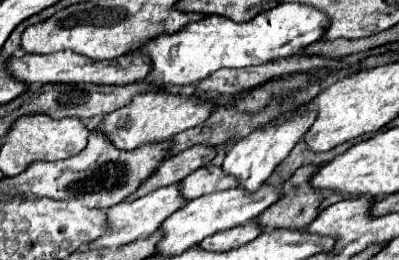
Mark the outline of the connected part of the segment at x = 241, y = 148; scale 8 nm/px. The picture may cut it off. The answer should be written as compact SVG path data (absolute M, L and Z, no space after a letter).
M313 113L303 115L303 117L293 117L285 123L267 123L263 127L259 127L257 131L253 131L251 135L243 137L227 155L223 161L223 171L225 175L231 175L237 179L237 187L241 187L247 193L255 193L267 179L269 175L275 171L275 167L289 155L289 151L295 147L295 143L307 133L307 129L313 123Z

